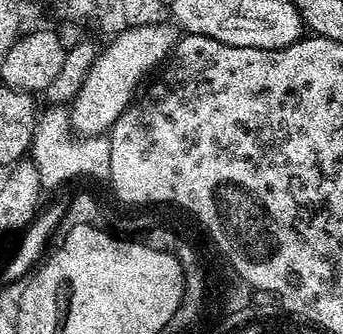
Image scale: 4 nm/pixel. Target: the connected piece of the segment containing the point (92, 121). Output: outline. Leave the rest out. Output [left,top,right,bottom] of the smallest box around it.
[69,25,177,135]

